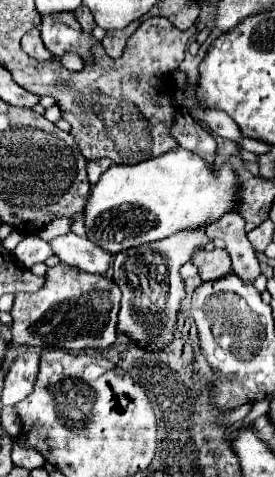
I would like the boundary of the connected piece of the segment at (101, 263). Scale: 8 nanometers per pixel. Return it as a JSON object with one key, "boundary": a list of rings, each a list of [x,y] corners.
{"boundary":[[[76,234],[58,236],[50,242],[54,254],[68,266],[76,266],[84,272],[106,272],[110,266],[110,254],[92,244],[88,238],[80,238]]]}

